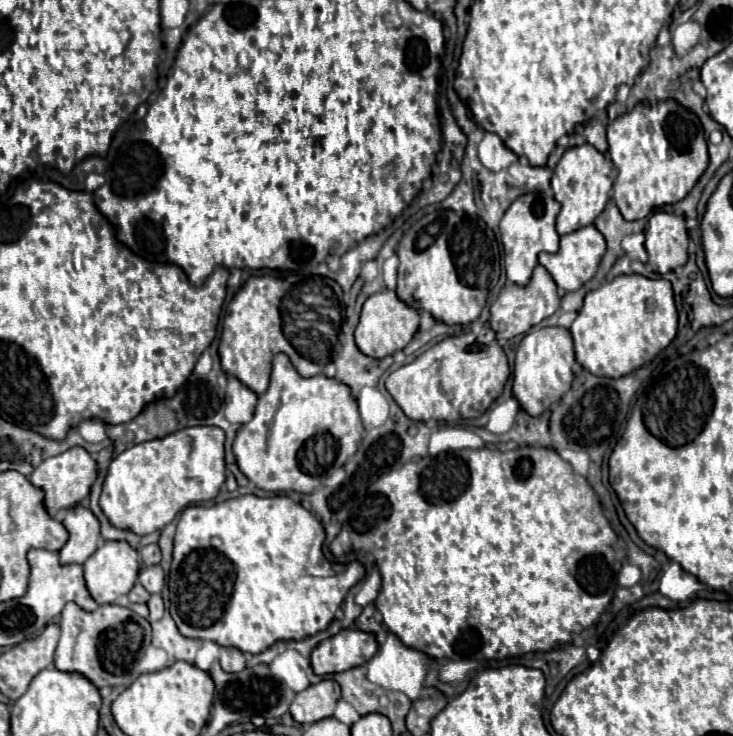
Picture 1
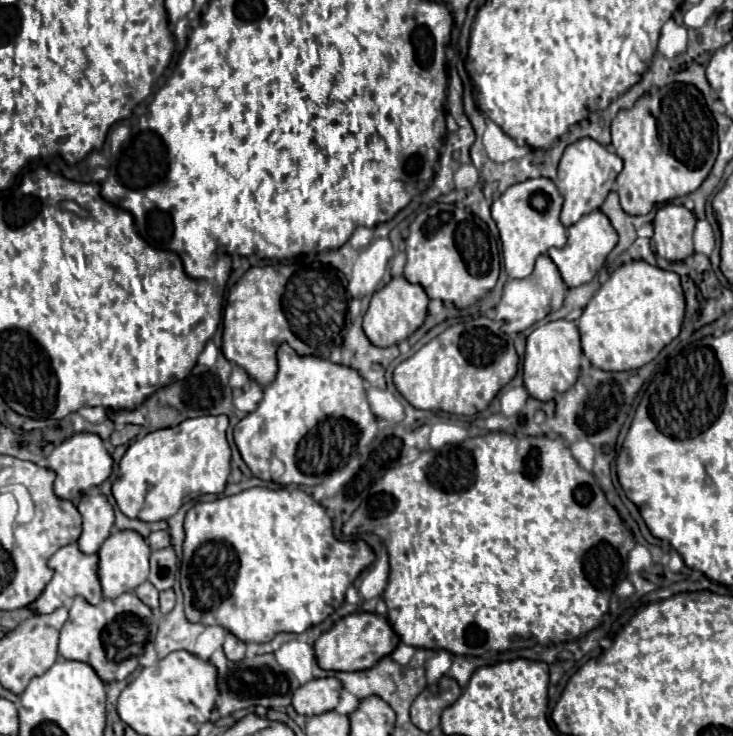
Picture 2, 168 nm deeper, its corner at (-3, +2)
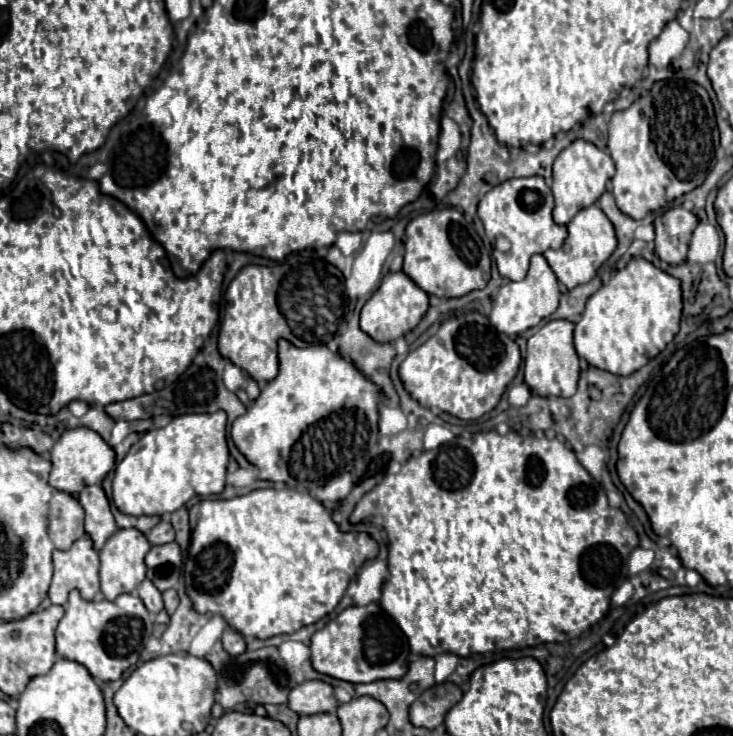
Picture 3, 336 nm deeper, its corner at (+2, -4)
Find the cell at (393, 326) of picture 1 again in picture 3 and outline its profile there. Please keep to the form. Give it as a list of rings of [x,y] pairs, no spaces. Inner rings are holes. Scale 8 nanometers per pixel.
[[[387,273],[379,285],[379,289],[369,297],[369,301],[361,309],[361,329],[371,335],[379,343],[393,343],[423,319],[429,307],[429,295],[421,291],[405,273]]]

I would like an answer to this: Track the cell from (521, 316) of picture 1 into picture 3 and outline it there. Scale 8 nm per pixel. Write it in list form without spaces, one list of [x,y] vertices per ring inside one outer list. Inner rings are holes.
[[[533,255],[529,273],[523,281],[509,281],[499,287],[493,297],[493,311],[489,319],[497,331],[507,335],[519,335],[529,327],[535,327],[541,319],[549,317],[559,307],[559,295],[559,283],[555,273],[547,265],[547,259],[543,255]]]

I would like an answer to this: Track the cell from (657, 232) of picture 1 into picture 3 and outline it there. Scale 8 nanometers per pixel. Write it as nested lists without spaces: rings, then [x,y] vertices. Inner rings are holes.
[[[671,207],[655,219],[655,253],[669,265],[679,265],[687,259],[689,239],[697,227],[693,211],[683,207]]]

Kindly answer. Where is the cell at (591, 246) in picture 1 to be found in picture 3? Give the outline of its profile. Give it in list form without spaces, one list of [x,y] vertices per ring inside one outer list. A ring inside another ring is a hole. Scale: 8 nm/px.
[[[589,205],[589,207],[581,209],[569,221],[567,229],[569,229],[569,235],[567,235],[563,247],[557,249],[557,251],[545,251],[543,255],[545,255],[547,263],[549,263],[549,267],[553,269],[553,273],[557,275],[557,279],[567,289],[573,289],[577,285],[583,285],[583,283],[591,281],[597,275],[597,269],[615,251],[617,237],[615,237],[615,231],[613,231],[613,223],[609,223],[609,217],[597,205]]]

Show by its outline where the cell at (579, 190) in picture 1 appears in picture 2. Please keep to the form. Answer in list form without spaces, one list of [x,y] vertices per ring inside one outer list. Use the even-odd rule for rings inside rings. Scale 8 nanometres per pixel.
[[[586,137],[586,139],[580,139],[580,141],[568,145],[560,159],[558,183],[556,183],[558,191],[564,197],[564,207],[560,213],[562,225],[570,227],[576,221],[580,221],[586,213],[600,209],[602,201],[606,201],[608,193],[612,191],[612,185],[620,171],[622,171],[622,161],[614,153],[606,151],[606,147],[602,147],[598,141]]]

